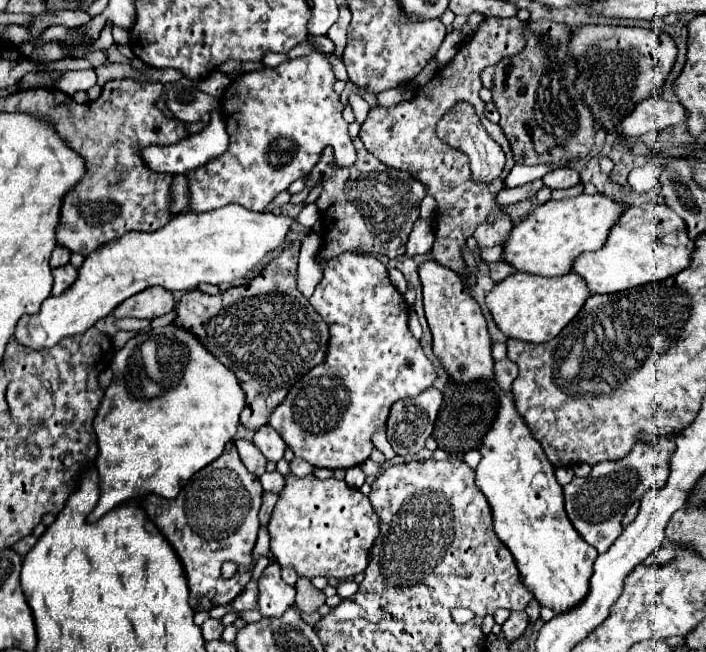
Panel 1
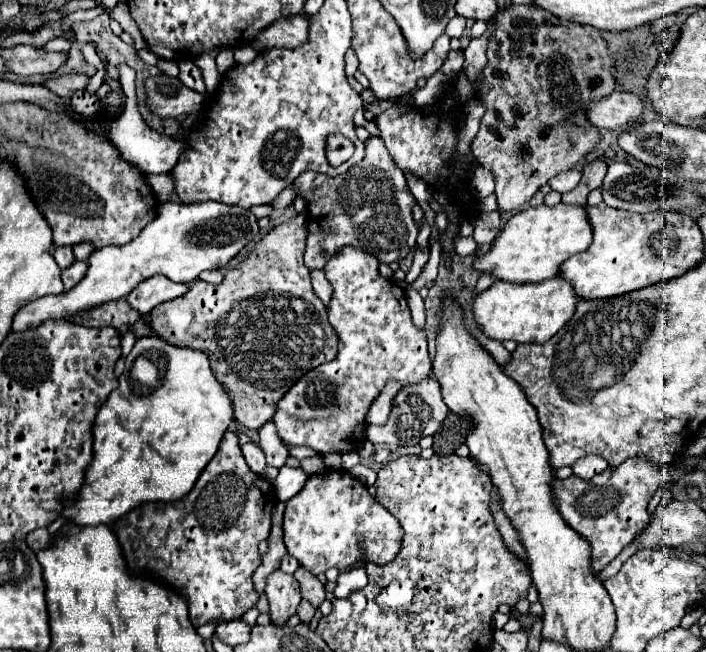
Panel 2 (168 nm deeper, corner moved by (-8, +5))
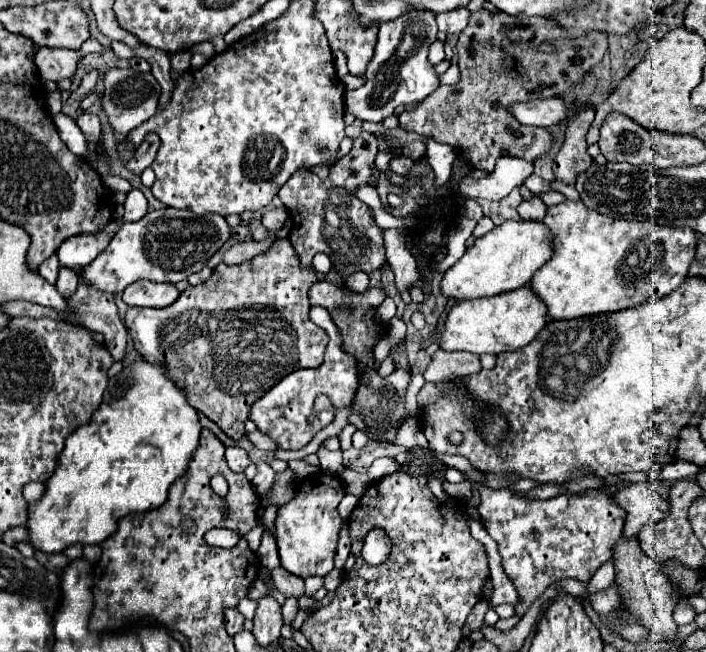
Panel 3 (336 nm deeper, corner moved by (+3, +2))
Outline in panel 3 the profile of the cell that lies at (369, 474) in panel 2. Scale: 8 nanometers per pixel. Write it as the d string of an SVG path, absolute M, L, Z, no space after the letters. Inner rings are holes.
M379 458L379 460L375 460L375 462L371 464L371 468L367 470L367 476L369 476L371 480L379 480L379 478L383 478L383 476L387 476L387 474L397 472L399 468L401 468L401 464L397 464L393 458Z

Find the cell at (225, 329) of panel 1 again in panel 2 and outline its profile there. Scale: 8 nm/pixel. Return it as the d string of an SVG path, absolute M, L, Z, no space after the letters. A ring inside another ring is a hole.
M302 211L288 223L282 223L264 235L248 259L228 271L220 285L210 285L198 279L186 295L158 305L150 313L150 325L156 335L168 339L176 347L194 347L208 353L216 377L232 397L234 419L246 429L260 429L268 423L276 413L278 401L290 391L290 387L310 369L332 361L338 353L338 335L328 321L324 303L312 291L310 269L302 259L306 239L306 211Z

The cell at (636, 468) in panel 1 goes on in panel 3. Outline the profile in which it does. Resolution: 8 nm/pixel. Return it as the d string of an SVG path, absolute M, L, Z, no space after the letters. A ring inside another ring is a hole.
M479 486L481 502L479 502L479 516L481 524L487 530L487 534L497 542L499 554L501 554L501 566L509 580L515 584L519 596L523 598L521 604L517 604L517 614L523 616L531 602L543 594L543 590L563 578L573 580L591 580L593 574L601 564L611 560L613 546L623 534L623 512L617 510L617 504L613 504L611 496L601 490L587 490L583 494L561 494L549 500L529 500L519 498L511 490L491 490L487 486Z

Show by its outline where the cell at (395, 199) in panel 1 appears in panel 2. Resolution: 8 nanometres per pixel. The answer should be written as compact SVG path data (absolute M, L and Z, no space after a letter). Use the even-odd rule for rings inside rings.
M370 137L366 141L364 159L348 169L348 173L330 177L308 171L298 177L296 187L298 195L302 195L308 203L308 245L304 263L310 269L324 267L334 251L344 245L376 253L382 263L400 261L414 249L418 227L414 223L412 207L416 205L416 197L380 137Z

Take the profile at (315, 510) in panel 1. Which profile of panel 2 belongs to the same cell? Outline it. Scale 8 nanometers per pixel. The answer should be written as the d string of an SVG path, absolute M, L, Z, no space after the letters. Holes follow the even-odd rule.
M326 469L322 475L308 477L302 491L286 501L284 545L314 575L330 567L344 571L356 561L386 565L400 551L402 535L396 517L368 493L364 483L348 477L344 471Z

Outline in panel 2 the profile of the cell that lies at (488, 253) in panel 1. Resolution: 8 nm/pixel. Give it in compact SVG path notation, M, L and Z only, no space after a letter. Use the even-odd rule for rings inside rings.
M456 237L454 239L454 249L456 249L458 255L470 255L470 253L476 253L478 243L472 237Z

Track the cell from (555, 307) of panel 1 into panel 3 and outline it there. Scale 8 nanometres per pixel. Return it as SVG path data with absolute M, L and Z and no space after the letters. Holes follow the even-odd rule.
M523 286L491 298L457 302L445 318L445 326L439 334L439 348L447 352L463 350L477 356L481 354L497 356L527 346L545 324L547 324L547 316L543 302L533 294L529 286Z

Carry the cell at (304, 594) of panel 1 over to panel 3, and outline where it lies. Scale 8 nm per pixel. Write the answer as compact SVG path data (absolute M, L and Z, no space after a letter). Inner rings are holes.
M273 568L271 570L271 578L273 584L279 592L283 592L285 596L303 596L305 594L305 586L303 586L303 578L289 574L285 568Z

